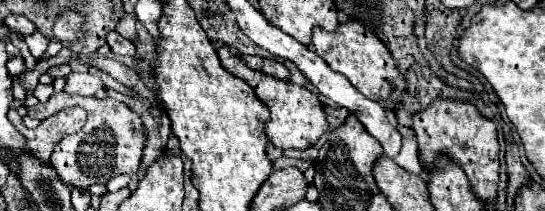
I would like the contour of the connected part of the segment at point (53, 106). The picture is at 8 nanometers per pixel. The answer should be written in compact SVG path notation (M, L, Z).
M65 91L53 93L47 103L37 103L29 107L29 117L47 119L69 105L79 105L87 111L87 123L79 133L63 137L51 155L51 165L59 173L59 177L79 189L87 189L93 183L105 185L109 179L117 175L137 175L143 159L143 149L147 141L147 129L143 117L129 109L125 103L115 99L95 99L95 97L79 97Z

